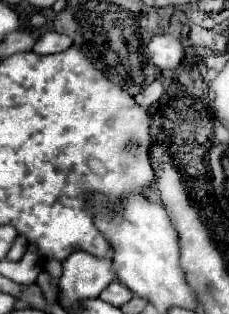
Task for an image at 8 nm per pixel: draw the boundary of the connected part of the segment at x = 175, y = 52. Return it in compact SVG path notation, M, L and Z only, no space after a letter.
M170 34L154 36L148 42L148 52L150 52L152 62L158 68L164 68L164 70L178 68L180 62L182 62L182 58L184 58L184 46L182 46L182 42L178 38L174 38L174 36L170 36Z

